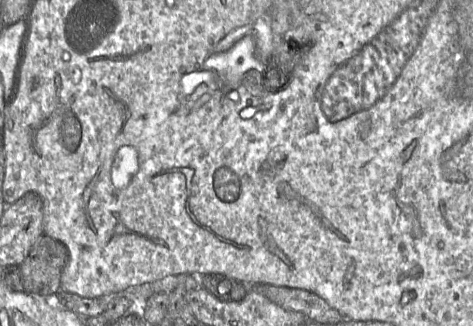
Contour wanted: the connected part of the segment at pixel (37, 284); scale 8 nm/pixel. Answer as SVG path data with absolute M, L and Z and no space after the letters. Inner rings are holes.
M42 234L19 268L24 291L51 297L60 293L67 249L58 240Z

